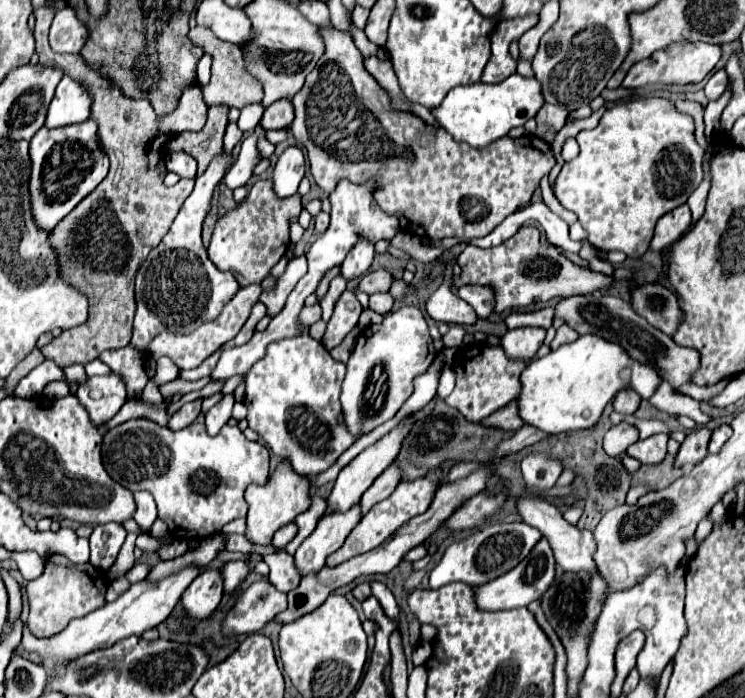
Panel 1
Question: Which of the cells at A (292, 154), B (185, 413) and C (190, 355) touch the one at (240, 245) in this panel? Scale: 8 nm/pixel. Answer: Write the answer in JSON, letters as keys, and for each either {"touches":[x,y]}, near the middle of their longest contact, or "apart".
{"A":{"touches":[276,194]},"B":"apart","C":{"touches":[250,284]}}

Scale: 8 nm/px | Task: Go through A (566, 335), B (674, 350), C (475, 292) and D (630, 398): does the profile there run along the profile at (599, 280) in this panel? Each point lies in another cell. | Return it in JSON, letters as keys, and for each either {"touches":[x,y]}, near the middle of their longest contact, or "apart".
{"A":"apart","B":{"touches":[577,294]},"C":{"touches":[483,286]},"D":"apart"}

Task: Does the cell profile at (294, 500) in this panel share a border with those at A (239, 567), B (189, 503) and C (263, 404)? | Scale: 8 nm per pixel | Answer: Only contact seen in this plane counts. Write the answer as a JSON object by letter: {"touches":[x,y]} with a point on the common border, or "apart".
{"A":"apart","B":{"touches":[245,490]},"C":{"touches":[294,469]}}

